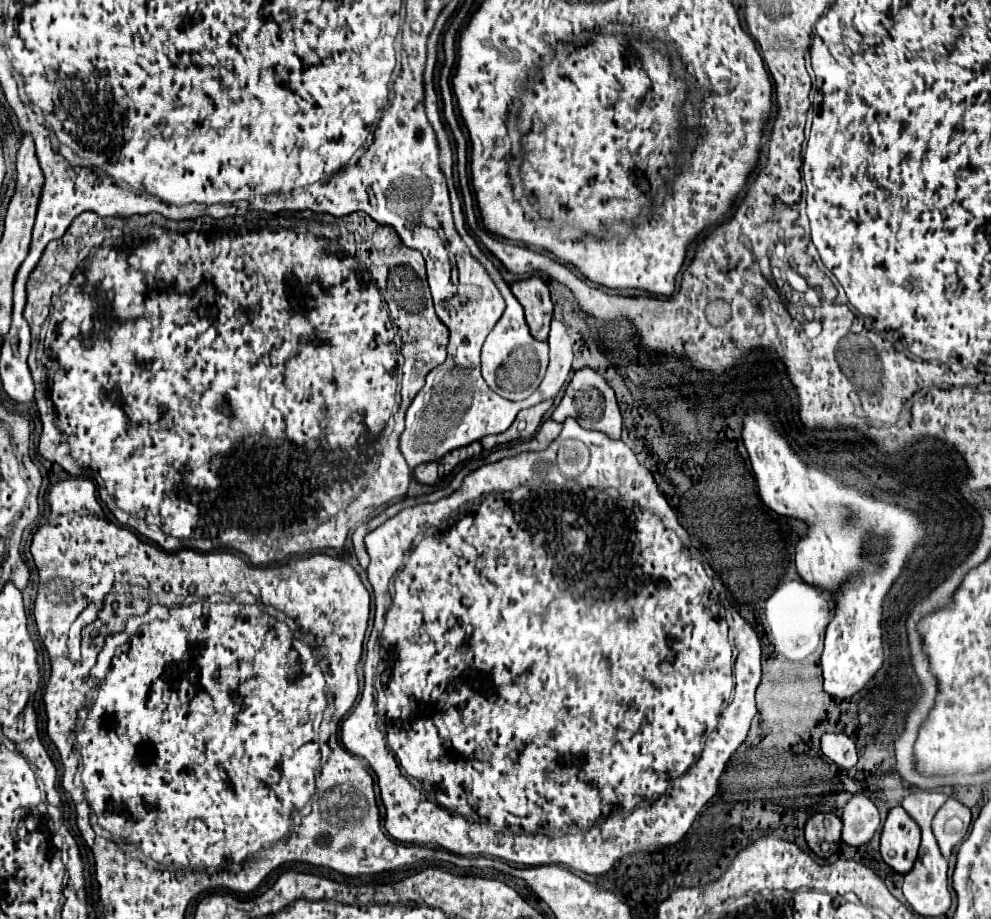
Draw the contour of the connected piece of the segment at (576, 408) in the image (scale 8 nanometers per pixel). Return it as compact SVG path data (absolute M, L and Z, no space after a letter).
M581 368L575 372L575 376L571 378L571 382L565 390L561 404L555 408L551 418L555 422L565 422L565 418L575 418L579 422L579 426L583 426L587 430L599 430L599 432L607 434L609 438L621 438L621 412L619 412L619 406L615 400L615 392L605 382L605 378L601 378L591 368Z

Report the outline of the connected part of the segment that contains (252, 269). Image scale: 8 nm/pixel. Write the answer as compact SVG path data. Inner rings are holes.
M83 212L77 216L65 236L53 240L45 248L41 262L27 282L25 320L29 326L41 326L45 322L39 334L31 334L29 356L33 376L41 376L35 378L35 402L43 422L43 434L39 440L39 454L43 458L59 464L71 476L85 476L95 482L103 480L103 488L115 504L117 520L143 536L159 540L165 550L209 552L233 548L243 552L251 564L281 562L291 556L307 556L323 548L341 550L349 530L365 522L363 512L367 508L379 508L393 498L407 494L411 470L405 466L405 460L397 450L397 438L405 428L405 410L423 388L425 376L445 360L447 330L433 308L423 256L417 250L407 248L395 228L381 226L365 214L365 274L361 274L357 254L345 254L341 246L335 246L335 226L333 238L321 238L317 230L297 226L297 212L247 212L245 216L213 218L213 226L209 226L209 216L197 220L173 220L173 230L165 230L165 226L137 226L137 216L101 218L113 221L113 224L105 222L105 234L101 234L101 226L97 232L95 212ZM97 234L102 236L99 245ZM95 246L97 250L87 258L89 250ZM393 324L399 328L403 354L401 402L397 414L393 414L393 406L399 356ZM155 526L159 526L161 532L157 532Z

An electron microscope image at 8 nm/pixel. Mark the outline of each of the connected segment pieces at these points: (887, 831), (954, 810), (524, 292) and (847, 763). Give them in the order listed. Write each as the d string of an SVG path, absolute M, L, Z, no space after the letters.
M901 806L889 810L889 816L881 832L883 862L891 866L895 872L907 874L917 860L919 840L921 840L921 830L905 814L905 810Z
M949 798L933 818L933 834L939 850L945 858L951 856L953 848L965 838L971 824L971 810L959 800Z
M533 276L527 280L515 282L511 286L511 292L525 310L525 320L531 328L531 336L535 340L547 340L549 324L553 316L553 302L549 298L549 290L545 282Z
M843 732L823 734L821 736L821 750L829 760L833 760L841 768L851 768L857 764L855 742Z

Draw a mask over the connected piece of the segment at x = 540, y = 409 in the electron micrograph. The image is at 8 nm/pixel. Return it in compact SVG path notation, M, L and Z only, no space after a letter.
M553 400L549 402L541 402L533 408L527 408L519 414L519 420L523 420L527 424L527 428L521 432L521 438L533 438L533 434L537 432L537 428L541 426L541 418L545 416L545 412L553 406Z

